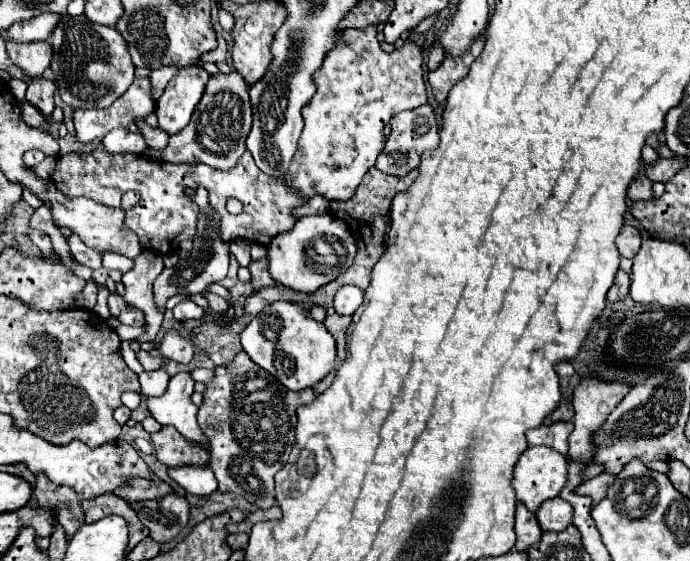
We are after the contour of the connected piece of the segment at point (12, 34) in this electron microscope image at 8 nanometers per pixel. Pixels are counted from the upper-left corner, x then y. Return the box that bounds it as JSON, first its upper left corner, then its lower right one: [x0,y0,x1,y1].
[3,12,59,42]

